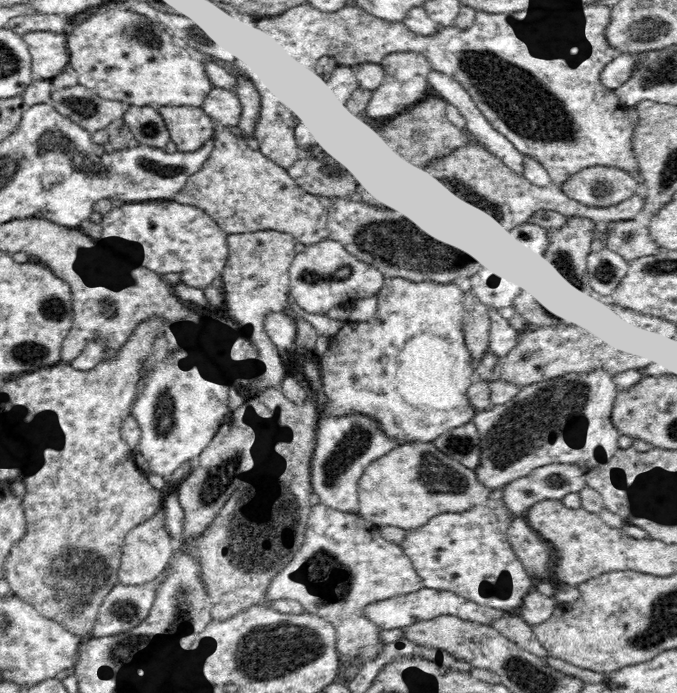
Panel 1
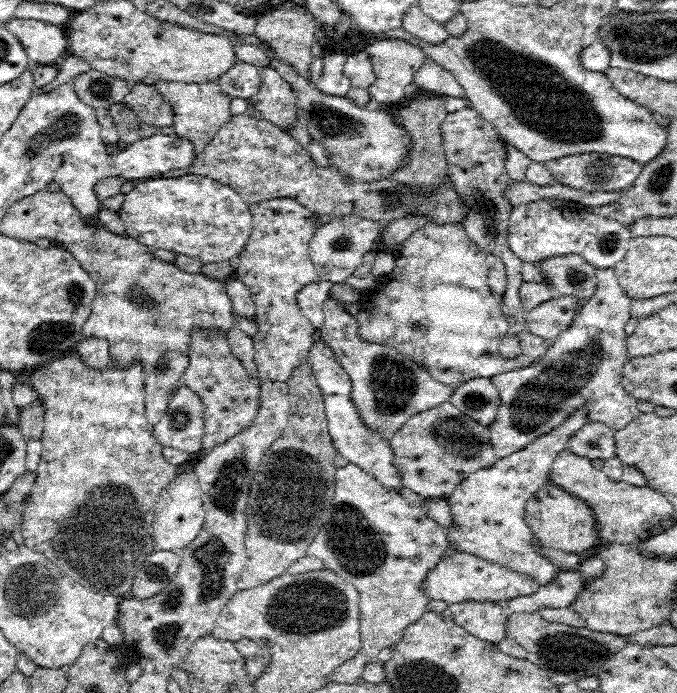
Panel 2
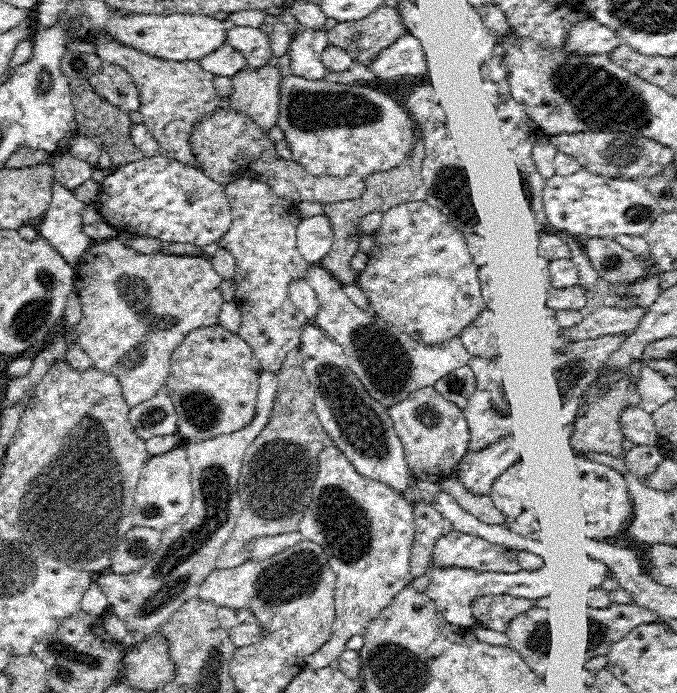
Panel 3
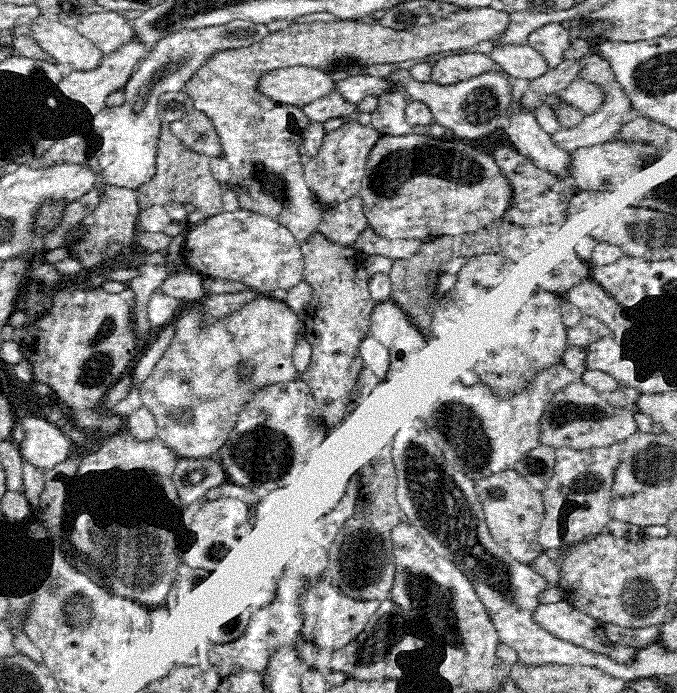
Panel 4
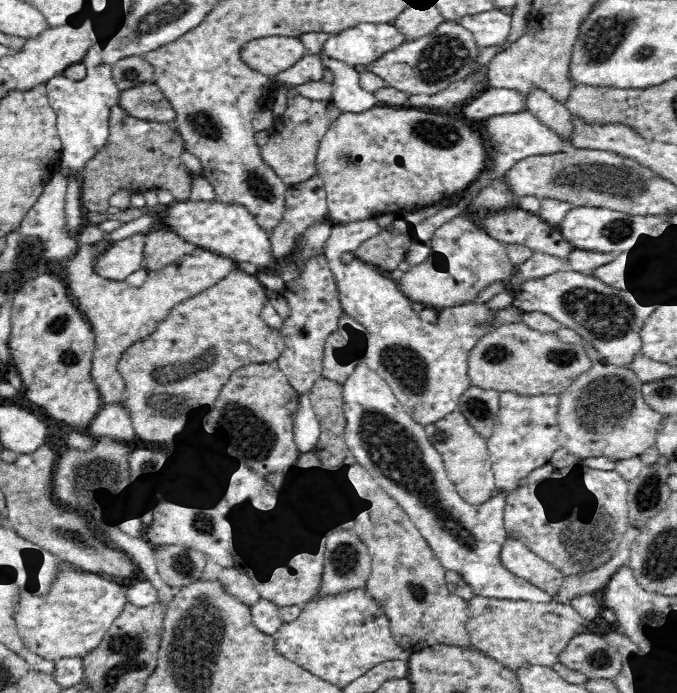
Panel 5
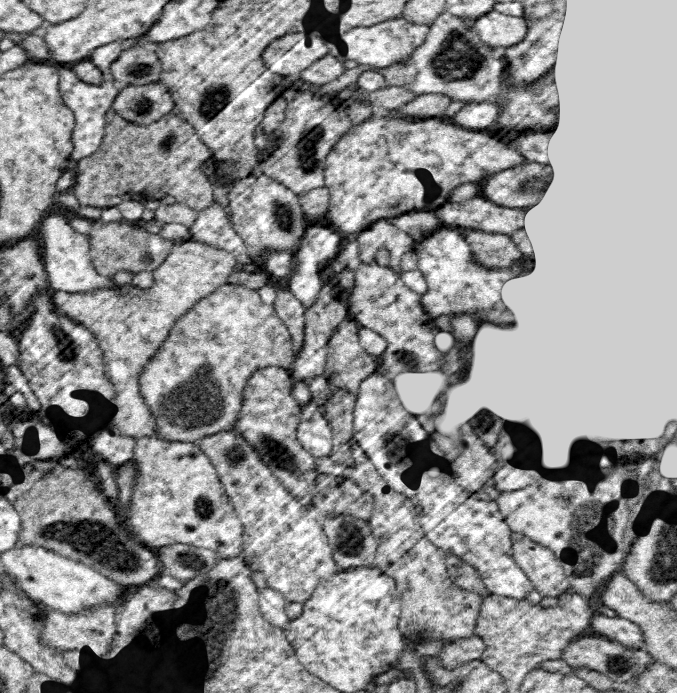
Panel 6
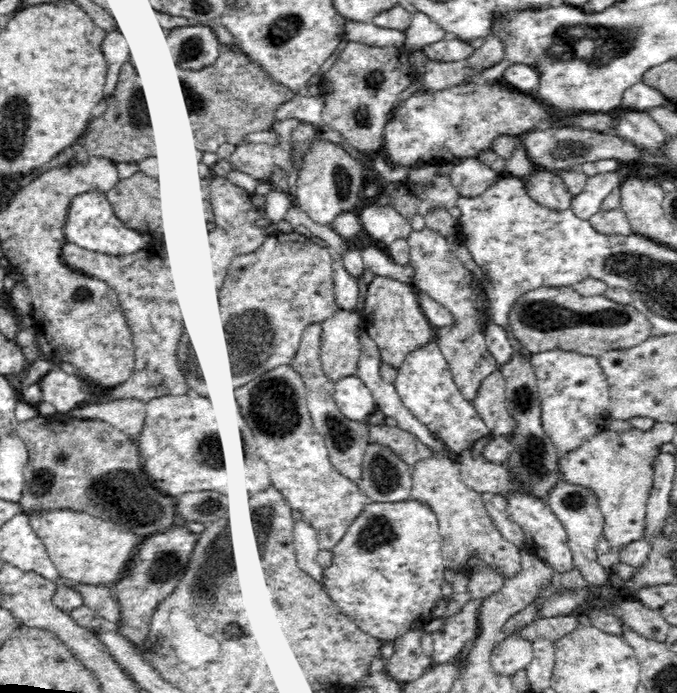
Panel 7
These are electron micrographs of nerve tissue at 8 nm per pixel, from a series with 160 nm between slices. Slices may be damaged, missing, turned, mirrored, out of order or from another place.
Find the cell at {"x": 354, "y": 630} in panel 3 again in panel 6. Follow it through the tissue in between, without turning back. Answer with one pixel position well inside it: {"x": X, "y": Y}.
{"x": 432, "y": 607}

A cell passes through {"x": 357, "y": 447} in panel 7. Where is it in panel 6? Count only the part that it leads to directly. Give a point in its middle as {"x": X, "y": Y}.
{"x": 270, "y": 417}

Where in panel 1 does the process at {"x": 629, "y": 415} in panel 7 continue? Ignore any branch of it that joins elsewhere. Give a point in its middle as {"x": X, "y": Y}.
{"x": 587, "y": 548}

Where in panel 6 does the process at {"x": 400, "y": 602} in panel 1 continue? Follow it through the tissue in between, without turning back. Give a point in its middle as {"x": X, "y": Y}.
{"x": 547, "y": 573}

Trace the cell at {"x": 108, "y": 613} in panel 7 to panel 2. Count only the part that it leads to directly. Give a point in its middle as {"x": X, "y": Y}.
{"x": 49, "y": 618}

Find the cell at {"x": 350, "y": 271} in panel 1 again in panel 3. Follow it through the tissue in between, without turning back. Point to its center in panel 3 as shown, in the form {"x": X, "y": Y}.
{"x": 314, "y": 233}

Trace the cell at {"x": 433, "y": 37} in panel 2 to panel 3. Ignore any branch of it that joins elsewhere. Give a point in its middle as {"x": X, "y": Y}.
{"x": 482, "y": 41}

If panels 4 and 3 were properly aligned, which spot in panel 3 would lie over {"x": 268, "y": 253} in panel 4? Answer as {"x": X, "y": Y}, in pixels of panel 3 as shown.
{"x": 198, "y": 207}

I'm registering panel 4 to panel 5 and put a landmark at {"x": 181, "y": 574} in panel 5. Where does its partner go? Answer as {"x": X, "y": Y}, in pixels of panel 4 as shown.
{"x": 238, "y": 628}

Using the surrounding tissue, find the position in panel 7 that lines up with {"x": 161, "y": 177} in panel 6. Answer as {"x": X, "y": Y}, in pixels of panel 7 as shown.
{"x": 211, "y": 119}

